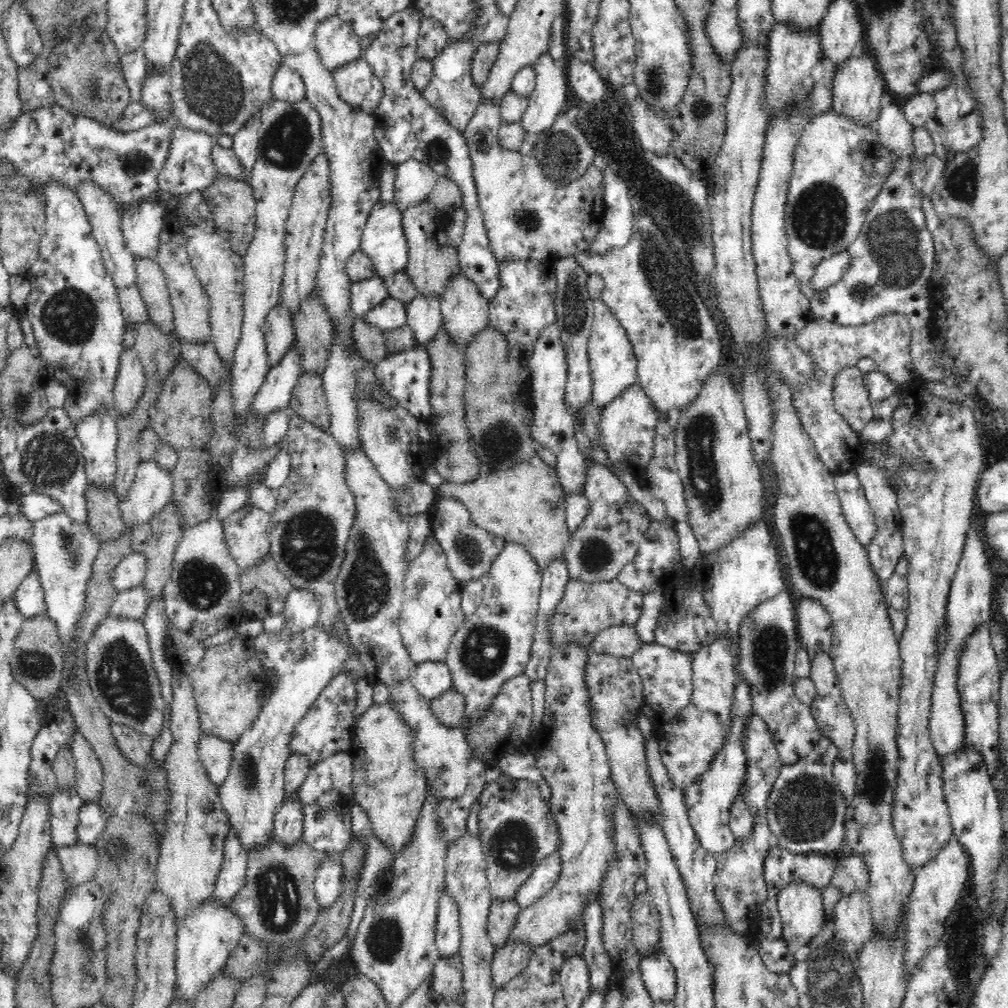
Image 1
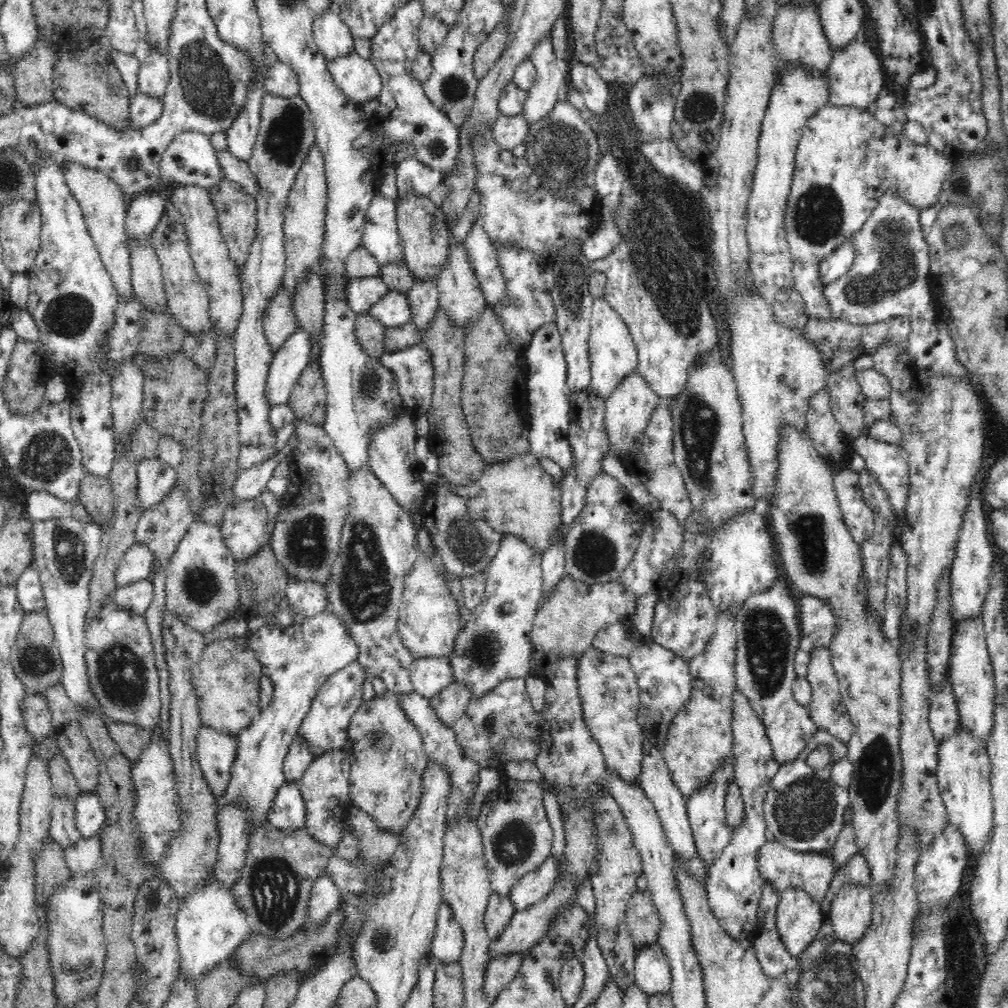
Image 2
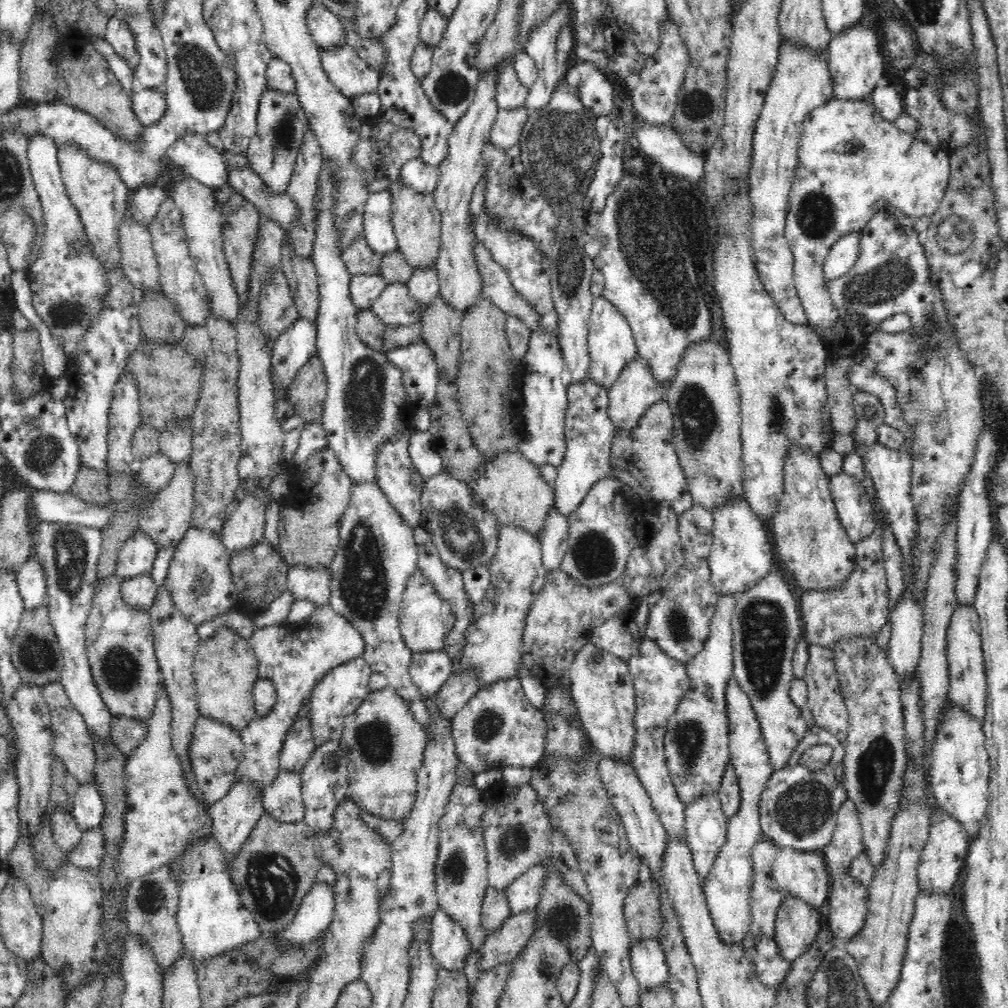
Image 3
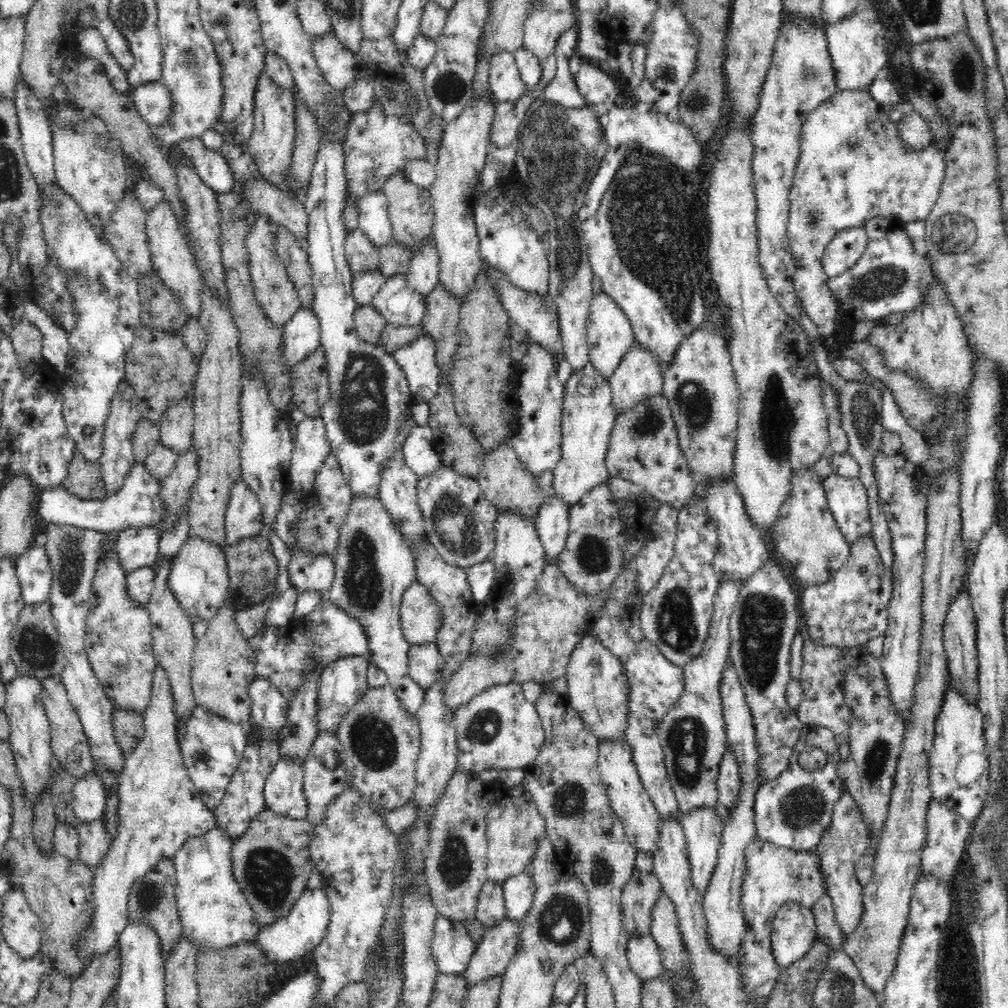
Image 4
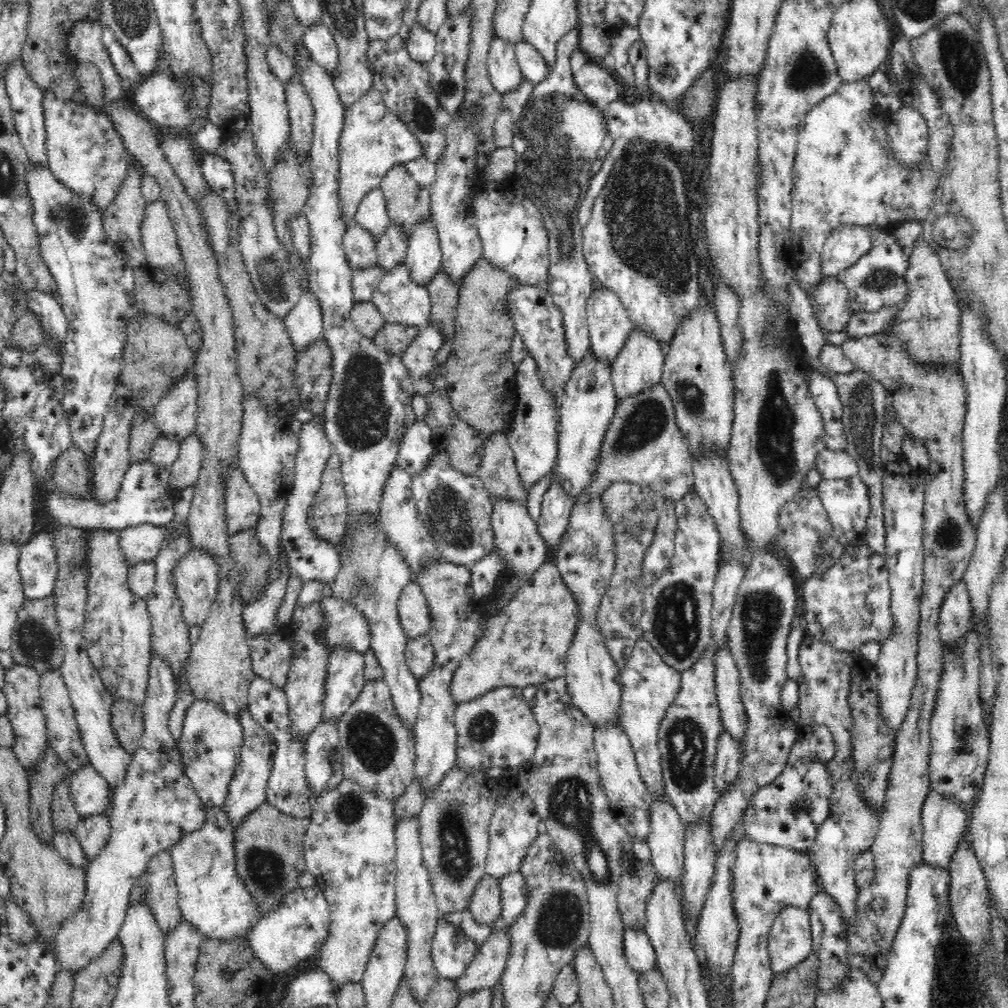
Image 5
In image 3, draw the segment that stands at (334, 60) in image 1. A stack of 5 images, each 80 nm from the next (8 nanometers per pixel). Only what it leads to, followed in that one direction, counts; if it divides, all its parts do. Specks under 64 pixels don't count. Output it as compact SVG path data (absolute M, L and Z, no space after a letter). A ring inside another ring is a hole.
M316 2L308 10L308 29L319 49L329 49L347 42L344 25L332 12Z

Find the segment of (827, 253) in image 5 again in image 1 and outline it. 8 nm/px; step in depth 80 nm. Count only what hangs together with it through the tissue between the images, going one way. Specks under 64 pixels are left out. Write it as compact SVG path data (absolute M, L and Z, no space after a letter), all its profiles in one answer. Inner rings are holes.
M841 250L836 254L824 259L814 270L814 276L810 278L814 291L826 290L829 286L836 284L850 268L849 250Z

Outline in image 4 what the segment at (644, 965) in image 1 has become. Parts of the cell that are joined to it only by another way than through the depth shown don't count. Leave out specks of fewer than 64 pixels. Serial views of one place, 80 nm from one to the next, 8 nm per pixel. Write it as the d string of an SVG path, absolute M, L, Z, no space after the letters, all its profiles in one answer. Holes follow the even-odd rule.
M649 934L631 936L628 940L627 958L630 969L641 981L666 976L660 948Z

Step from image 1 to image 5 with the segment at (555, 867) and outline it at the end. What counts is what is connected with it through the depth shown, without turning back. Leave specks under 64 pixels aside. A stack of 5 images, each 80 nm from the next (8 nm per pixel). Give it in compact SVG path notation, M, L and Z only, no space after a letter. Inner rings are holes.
M518 870L499 878L501 890L501 925L509 926L526 910L527 886L523 874Z

